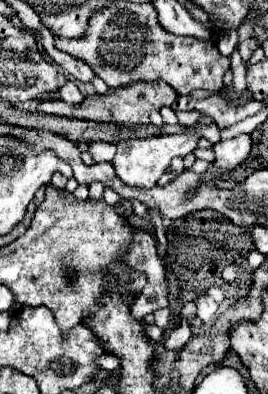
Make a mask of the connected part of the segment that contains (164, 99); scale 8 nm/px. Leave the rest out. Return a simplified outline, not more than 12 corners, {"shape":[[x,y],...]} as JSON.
{"shape":[[163,80],[131,82],[81,104],[45,100],[39,112],[123,126],[149,124],[177,92]]}

